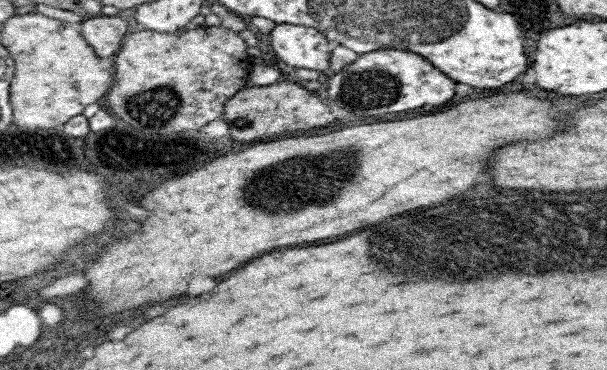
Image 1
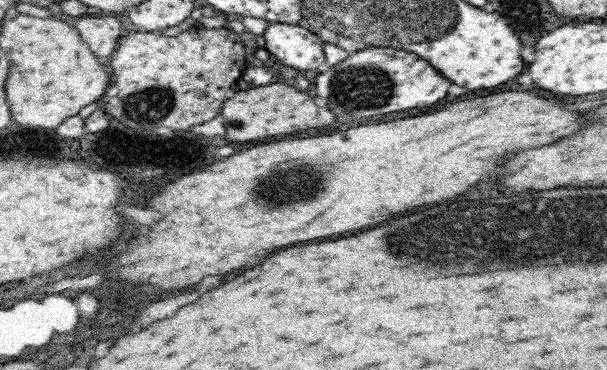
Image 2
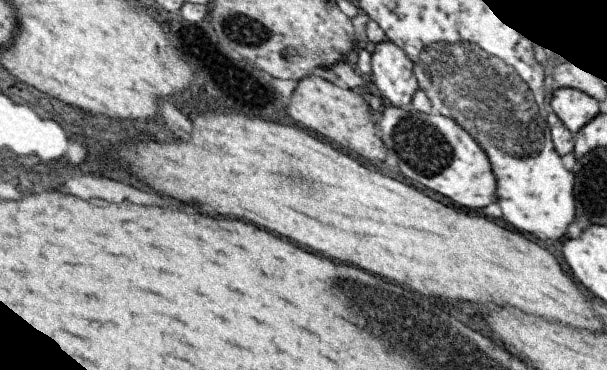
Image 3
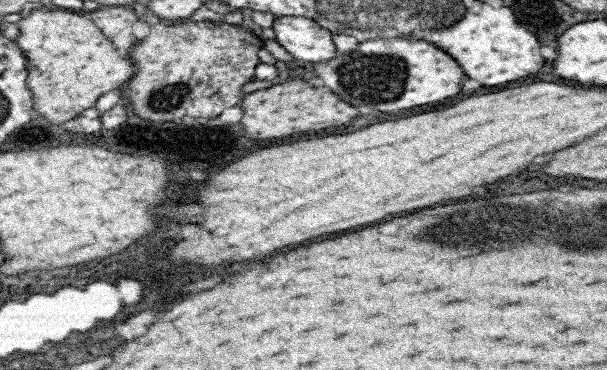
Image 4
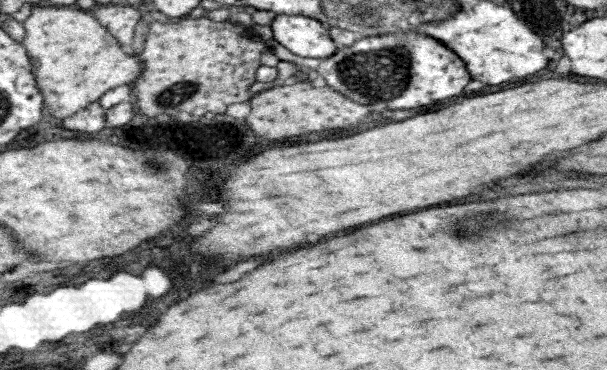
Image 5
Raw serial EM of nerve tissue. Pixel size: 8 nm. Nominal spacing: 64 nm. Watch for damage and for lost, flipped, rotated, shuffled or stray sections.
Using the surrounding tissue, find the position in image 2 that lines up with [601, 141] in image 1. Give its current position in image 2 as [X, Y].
[592, 143]

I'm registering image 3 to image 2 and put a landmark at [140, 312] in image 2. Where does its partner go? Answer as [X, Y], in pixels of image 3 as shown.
[88, 179]

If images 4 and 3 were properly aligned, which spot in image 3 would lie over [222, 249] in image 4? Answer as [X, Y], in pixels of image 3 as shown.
[200, 184]

